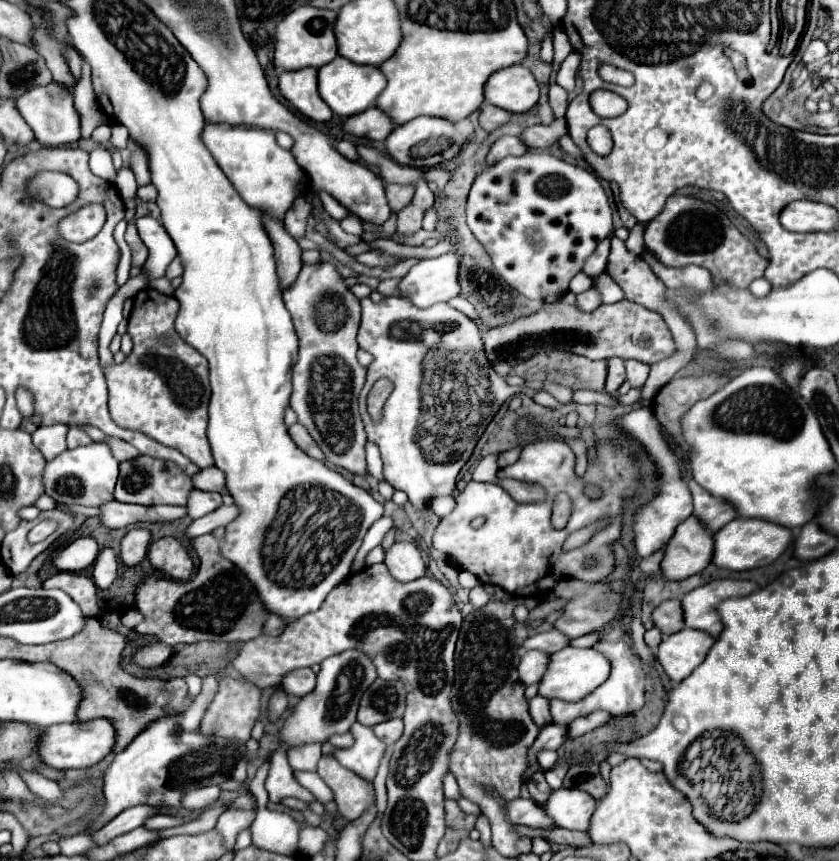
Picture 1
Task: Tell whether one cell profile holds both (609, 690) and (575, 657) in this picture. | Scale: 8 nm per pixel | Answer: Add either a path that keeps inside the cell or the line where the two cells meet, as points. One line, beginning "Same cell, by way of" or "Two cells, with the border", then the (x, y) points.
Two cells, with the border (549, 700), (581, 701), (608, 679), (611, 673), (609, 657), (604, 652), (598, 651), (593, 647)

